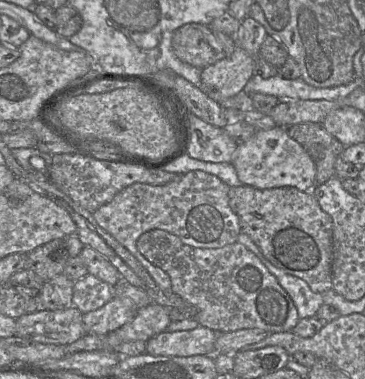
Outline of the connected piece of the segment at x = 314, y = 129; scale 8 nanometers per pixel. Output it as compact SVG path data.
M300 123L285 129L312 158L316 167L315 184L322 184L335 176L334 164L344 146L334 136L317 123Z

